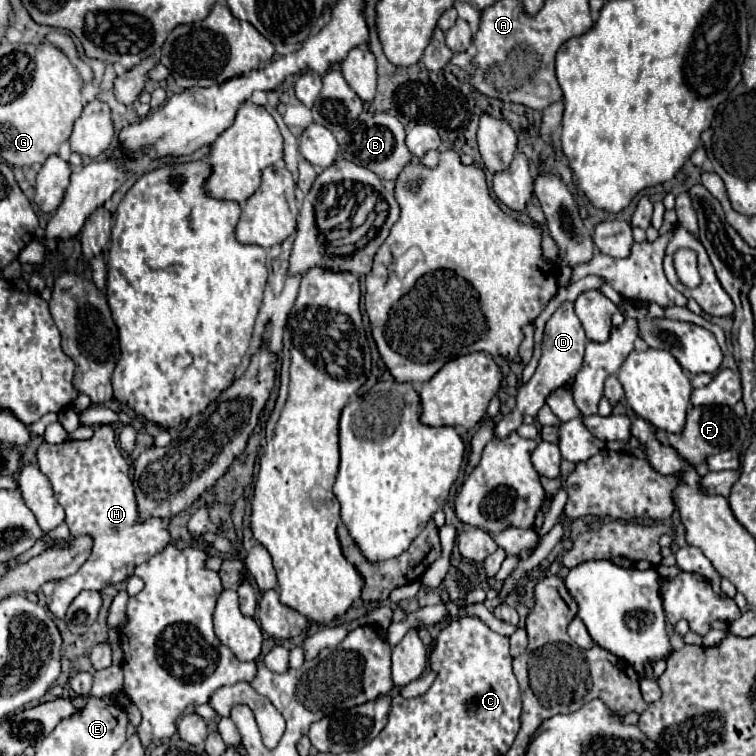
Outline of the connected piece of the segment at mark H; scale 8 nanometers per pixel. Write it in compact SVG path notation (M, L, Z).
M97 425L93 437L87 441L69 439L59 445L41 443L37 461L41 471L49 477L59 505L65 509L65 523L71 539L81 535L89 535L93 539L93 551L77 573L49 581L41 587L51 613L63 617L79 591L103 591L109 585L123 583L129 575L133 575L137 565L163 551L171 537L163 519L153 517L141 523L135 501L135 485L129 479L129 461L117 443L113 427Z

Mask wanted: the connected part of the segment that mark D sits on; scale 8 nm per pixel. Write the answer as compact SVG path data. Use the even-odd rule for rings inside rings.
M565 301L563 305L557 307L557 311L551 315L551 319L545 325L543 331L543 341L541 341L541 359L537 365L535 375L531 377L531 381L527 385L523 385L519 389L516 396L516 406L507 415L503 415L497 423L495 435L497 437L505 437L511 431L515 431L519 425L523 423L523 413L536 417L538 411L545 405L547 395L551 395L551 391L555 391L557 387L563 385L571 385L575 381L575 375L583 363L583 353L585 353L585 331L581 327L581 321L577 319L575 311L573 311L573 303Z

